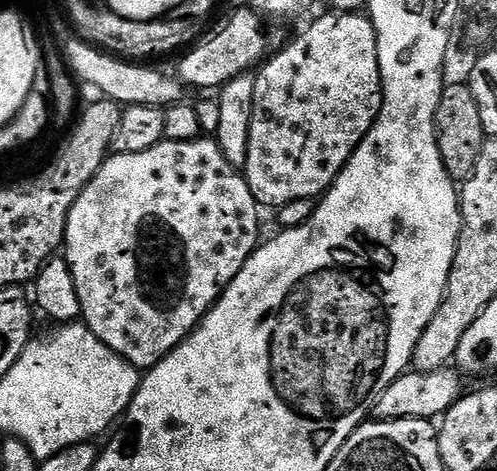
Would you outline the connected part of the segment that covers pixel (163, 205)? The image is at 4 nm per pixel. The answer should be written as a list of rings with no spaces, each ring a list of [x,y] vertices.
[[[202,137],[191,141],[163,141],[143,153],[110,154],[95,173],[93,180],[86,185],[83,193],[75,201],[65,226],[63,258],[68,261],[71,273],[75,277],[75,293],[79,293],[81,319],[85,326],[103,341],[119,357],[123,357],[131,366],[138,369],[153,367],[165,355],[170,355],[181,344],[194,327],[204,319],[210,307],[221,298],[229,282],[243,269],[248,259],[254,258],[258,250],[257,234],[261,231],[261,219],[257,216],[259,204],[247,185],[244,174],[231,166],[227,157],[219,149],[216,138]]]

